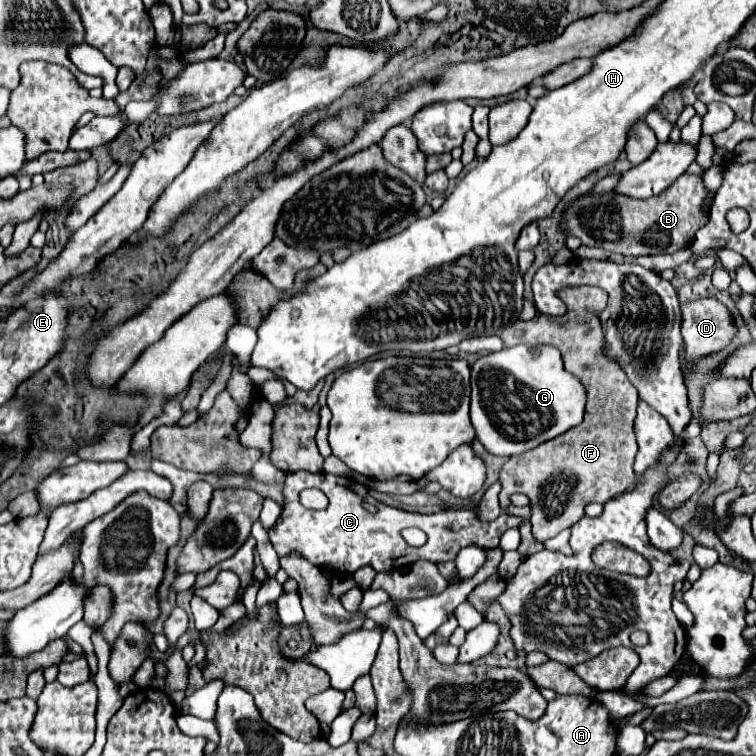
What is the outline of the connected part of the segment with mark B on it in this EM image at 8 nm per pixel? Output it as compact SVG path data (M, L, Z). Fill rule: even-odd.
M683 174L659 196L645 200L629 200L629 196L617 196L605 192L599 196L579 196L565 212L563 228L567 234L577 236L583 246L597 246L611 252L649 256L649 254L673 254L691 246L697 228L705 226L707 214L701 206L709 194L705 192L701 176Z

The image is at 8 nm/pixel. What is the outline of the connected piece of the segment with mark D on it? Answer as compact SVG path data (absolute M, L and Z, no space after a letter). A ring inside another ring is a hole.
M697 300L683 304L681 334L687 358L723 350L735 334L729 310L719 300Z

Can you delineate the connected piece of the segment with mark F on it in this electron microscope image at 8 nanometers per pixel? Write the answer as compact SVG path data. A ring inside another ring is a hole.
M595 286L567 288L561 292L561 298L565 298L569 306L565 316L539 314L529 322L519 320L501 332L505 342L517 340L531 346L557 346L563 356L565 370L577 376L587 390L585 418L579 426L539 444L533 452L509 458L499 474L501 490L517 490L529 496L533 536L539 542L545 542L561 530L577 524L585 516L585 506L589 502L605 504L631 488L637 480L633 470L637 454L637 442L633 436L637 390L621 366L605 354L605 334L597 320L597 312L607 304L605 290Z

